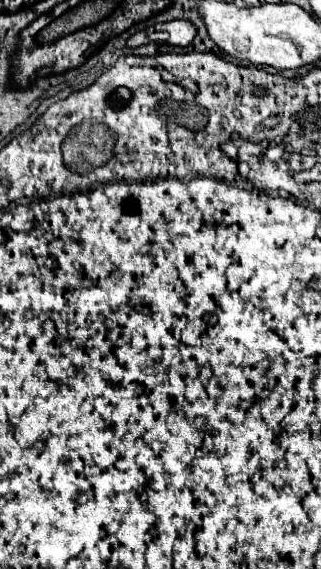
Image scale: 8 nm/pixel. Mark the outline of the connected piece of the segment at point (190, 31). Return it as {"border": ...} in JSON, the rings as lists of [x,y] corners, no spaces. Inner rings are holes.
{"border":[[[189,20],[165,22],[163,30],[169,32],[169,44],[173,46],[189,46],[197,34],[197,28]]]}

